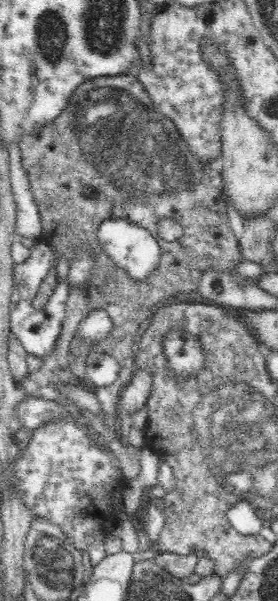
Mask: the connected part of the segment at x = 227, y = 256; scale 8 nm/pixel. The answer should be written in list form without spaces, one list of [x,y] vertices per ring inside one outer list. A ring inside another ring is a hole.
[[[128,75],[95,78],[82,83],[70,97],[66,109],[52,123],[42,125],[42,129],[38,129],[36,133],[22,135],[19,147],[21,164],[27,173],[30,192],[40,213],[44,232],[40,241],[50,245],[56,259],[65,257],[69,265],[75,257],[74,247],[85,248],[94,256],[94,273],[88,281],[82,283],[86,293],[86,309],[83,315],[88,315],[94,309],[102,309],[110,316],[114,329],[104,341],[92,345],[75,335],[70,343],[69,368],[76,377],[76,382],[83,383],[84,387],[95,393],[104,412],[104,424],[109,429],[118,431],[121,390],[138,369],[134,363],[137,339],[148,323],[149,316],[159,309],[162,301],[181,298],[192,293],[192,290],[198,290],[202,275],[209,268],[218,269],[218,272],[228,273],[230,276],[239,275],[236,265],[242,261],[241,249],[231,229],[223,193],[210,184],[202,163],[178,132],[174,120],[154,107],[149,91],[146,91],[139,79]],[[117,218],[124,218],[130,224],[145,228],[160,243],[161,263],[146,282],[134,282],[130,279],[126,271],[116,267],[100,246],[97,238],[100,225],[108,219]],[[165,218],[181,223],[183,235],[180,239],[166,243],[159,238],[157,223]],[[90,352],[108,353],[120,363],[118,379],[112,385],[95,387],[87,381],[86,357]]]

